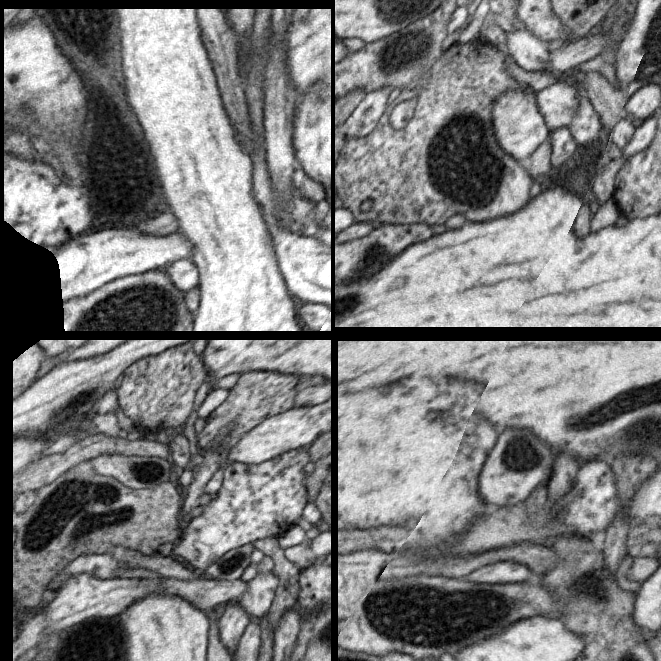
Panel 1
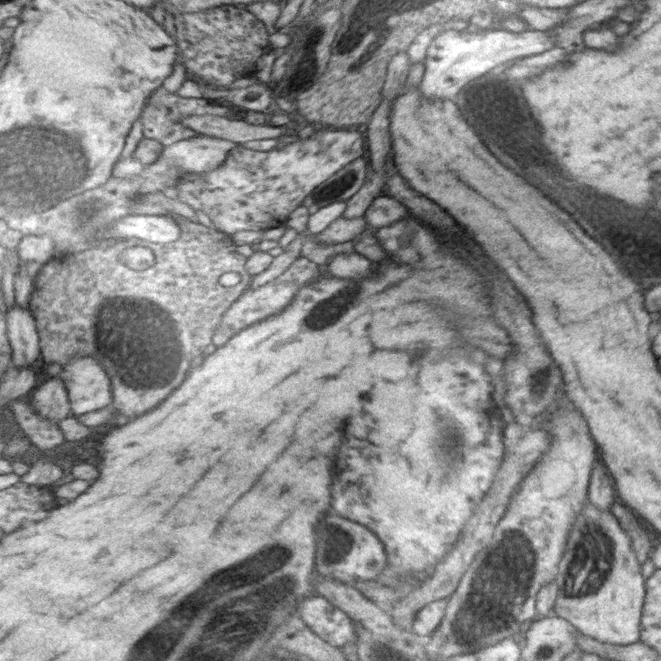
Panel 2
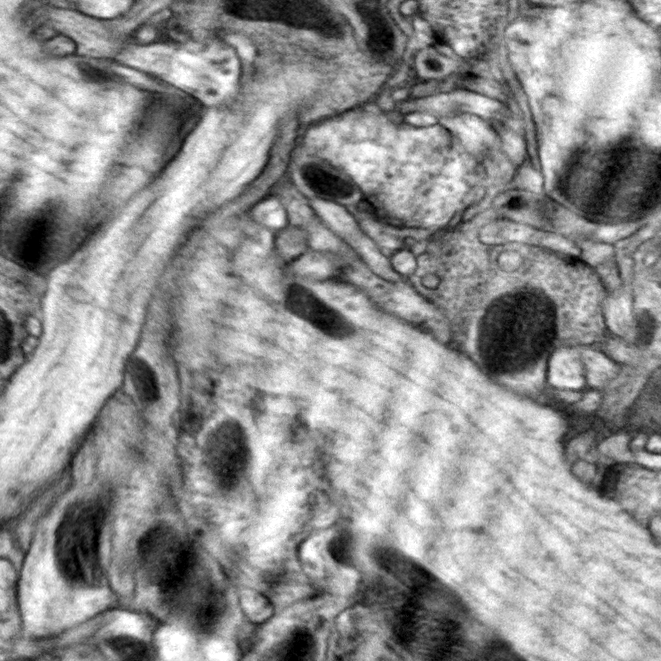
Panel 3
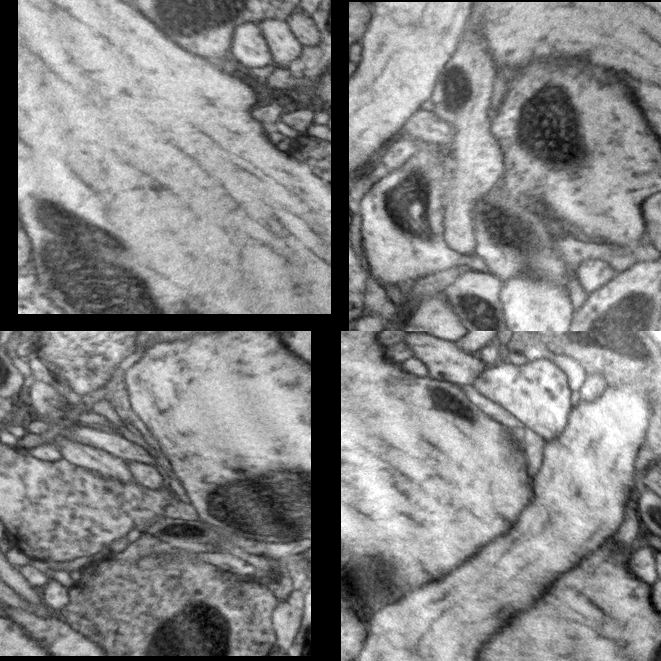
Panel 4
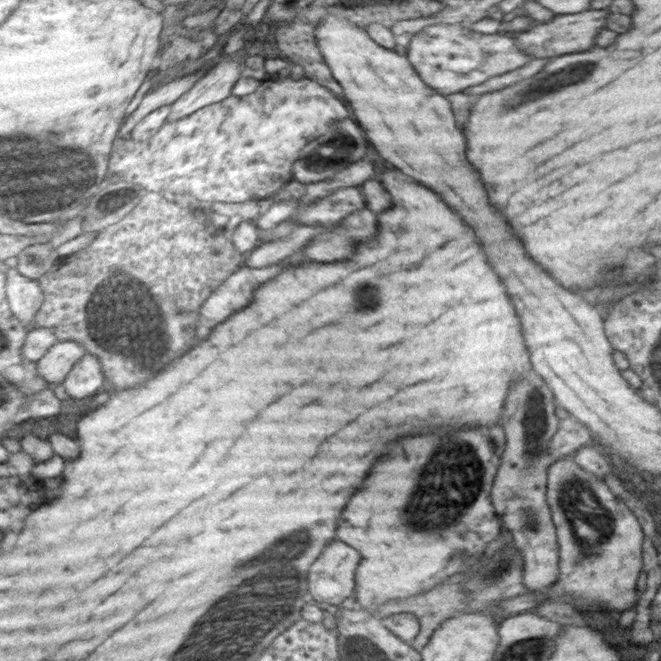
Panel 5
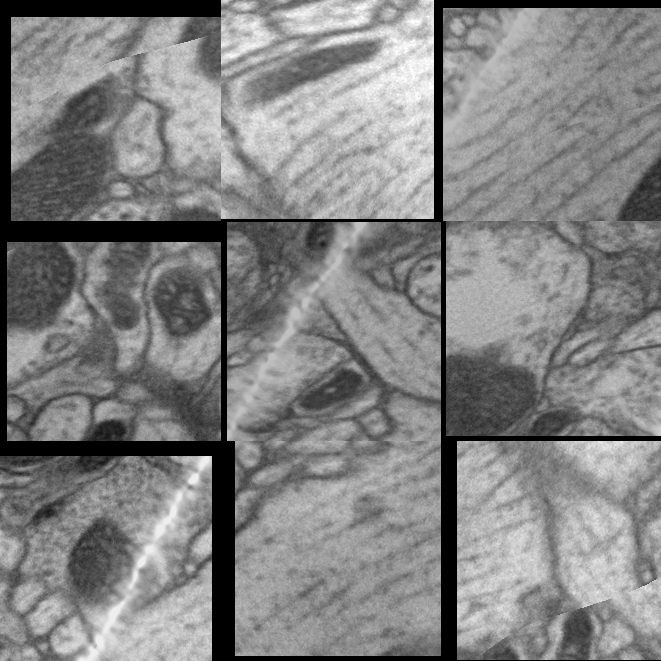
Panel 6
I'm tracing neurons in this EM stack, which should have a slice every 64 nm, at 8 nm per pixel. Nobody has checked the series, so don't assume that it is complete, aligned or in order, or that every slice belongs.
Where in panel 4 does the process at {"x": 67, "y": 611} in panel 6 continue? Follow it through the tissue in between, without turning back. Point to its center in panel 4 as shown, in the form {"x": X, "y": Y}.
{"x": 281, "y": 44}

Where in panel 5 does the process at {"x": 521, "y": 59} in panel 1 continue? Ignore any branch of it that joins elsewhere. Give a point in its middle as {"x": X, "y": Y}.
{"x": 26, "y": 296}

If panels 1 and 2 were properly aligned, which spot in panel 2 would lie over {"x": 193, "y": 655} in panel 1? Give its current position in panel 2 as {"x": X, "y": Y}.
{"x": 443, "y": 192}

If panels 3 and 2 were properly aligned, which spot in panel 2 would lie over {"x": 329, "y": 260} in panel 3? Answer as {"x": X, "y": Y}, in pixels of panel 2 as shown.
{"x": 327, "y": 255}

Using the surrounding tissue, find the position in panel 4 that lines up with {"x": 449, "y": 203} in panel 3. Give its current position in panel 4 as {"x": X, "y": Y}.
{"x": 95, "y": 535}

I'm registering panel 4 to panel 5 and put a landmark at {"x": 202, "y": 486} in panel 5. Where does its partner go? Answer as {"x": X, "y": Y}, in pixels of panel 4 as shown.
{"x": 137, "y": 143}

